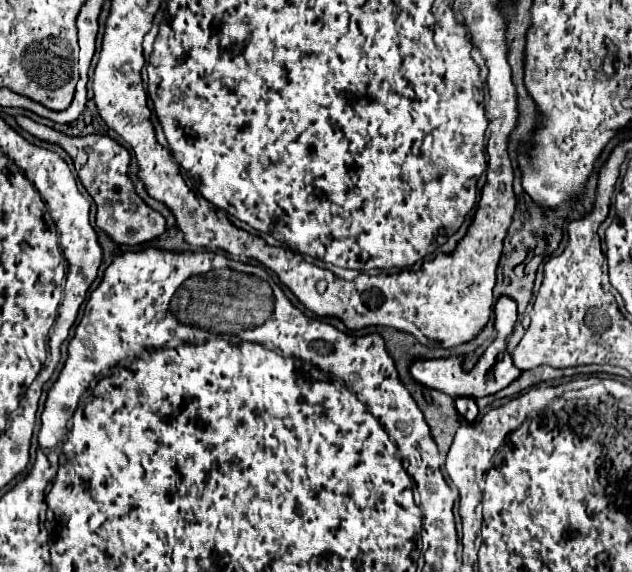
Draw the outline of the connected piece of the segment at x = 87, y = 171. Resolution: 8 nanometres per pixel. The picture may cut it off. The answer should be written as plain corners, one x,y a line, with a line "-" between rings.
16,116
16,122
30,132
32,136
40,138
40,140
48,140
54,144
60,144
70,158
74,160
76,172
82,180
82,184
86,186
86,190
90,192
90,196
94,198
96,206
98,206
98,214
96,214
96,224
98,228
102,228
114,242
118,244
128,244
128,246
136,246
142,242
150,242
152,238
160,236
166,230
166,220
160,212
152,210
134,190
134,182
128,174
128,166
130,166
130,152
120,146
114,138
110,136
102,136
102,134
88,134
88,136
66,136
50,126
44,126
40,122
34,122
28,116

